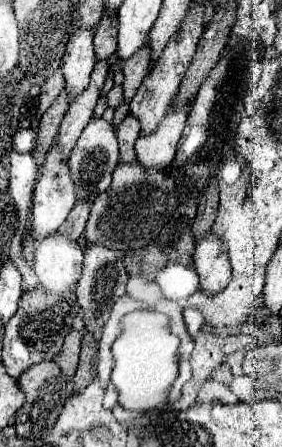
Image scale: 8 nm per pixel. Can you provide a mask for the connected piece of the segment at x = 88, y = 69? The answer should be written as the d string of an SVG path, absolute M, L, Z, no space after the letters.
M76 28L68 40L66 54L62 58L62 70L66 80L66 90L76 96L88 84L96 62L94 54L94 30Z

